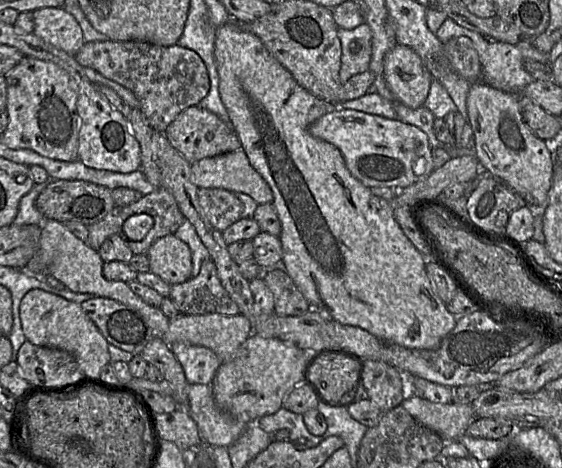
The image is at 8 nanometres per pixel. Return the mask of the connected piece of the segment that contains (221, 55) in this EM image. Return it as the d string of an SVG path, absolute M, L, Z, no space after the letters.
M230 20L226 24L216 28L214 58L219 77L219 94L227 110L230 125L237 134L241 143L241 149L246 153L250 164L266 181L273 194L272 205L281 223L281 232L279 235L282 245L281 263L284 270L289 274L297 288L311 305L311 309L328 314L341 324L360 327L386 343L394 343L413 349L436 349L442 339L455 327L457 317L449 312L446 303L433 291L425 269L425 258L401 230L394 218L394 210L397 207L408 207L408 205L421 198L437 197L446 187L454 183L469 183L481 170L481 165L477 157L473 155L463 155L452 158L442 167L434 170L426 179L405 189L399 189L395 197L391 200L382 199L374 195L370 188L364 186L359 180L352 176L340 150L336 146L312 136L309 132L309 127L313 122L323 115L339 109L339 104L330 104L321 100L301 87L289 71L267 50L261 39L243 30L238 22L234 20Z

